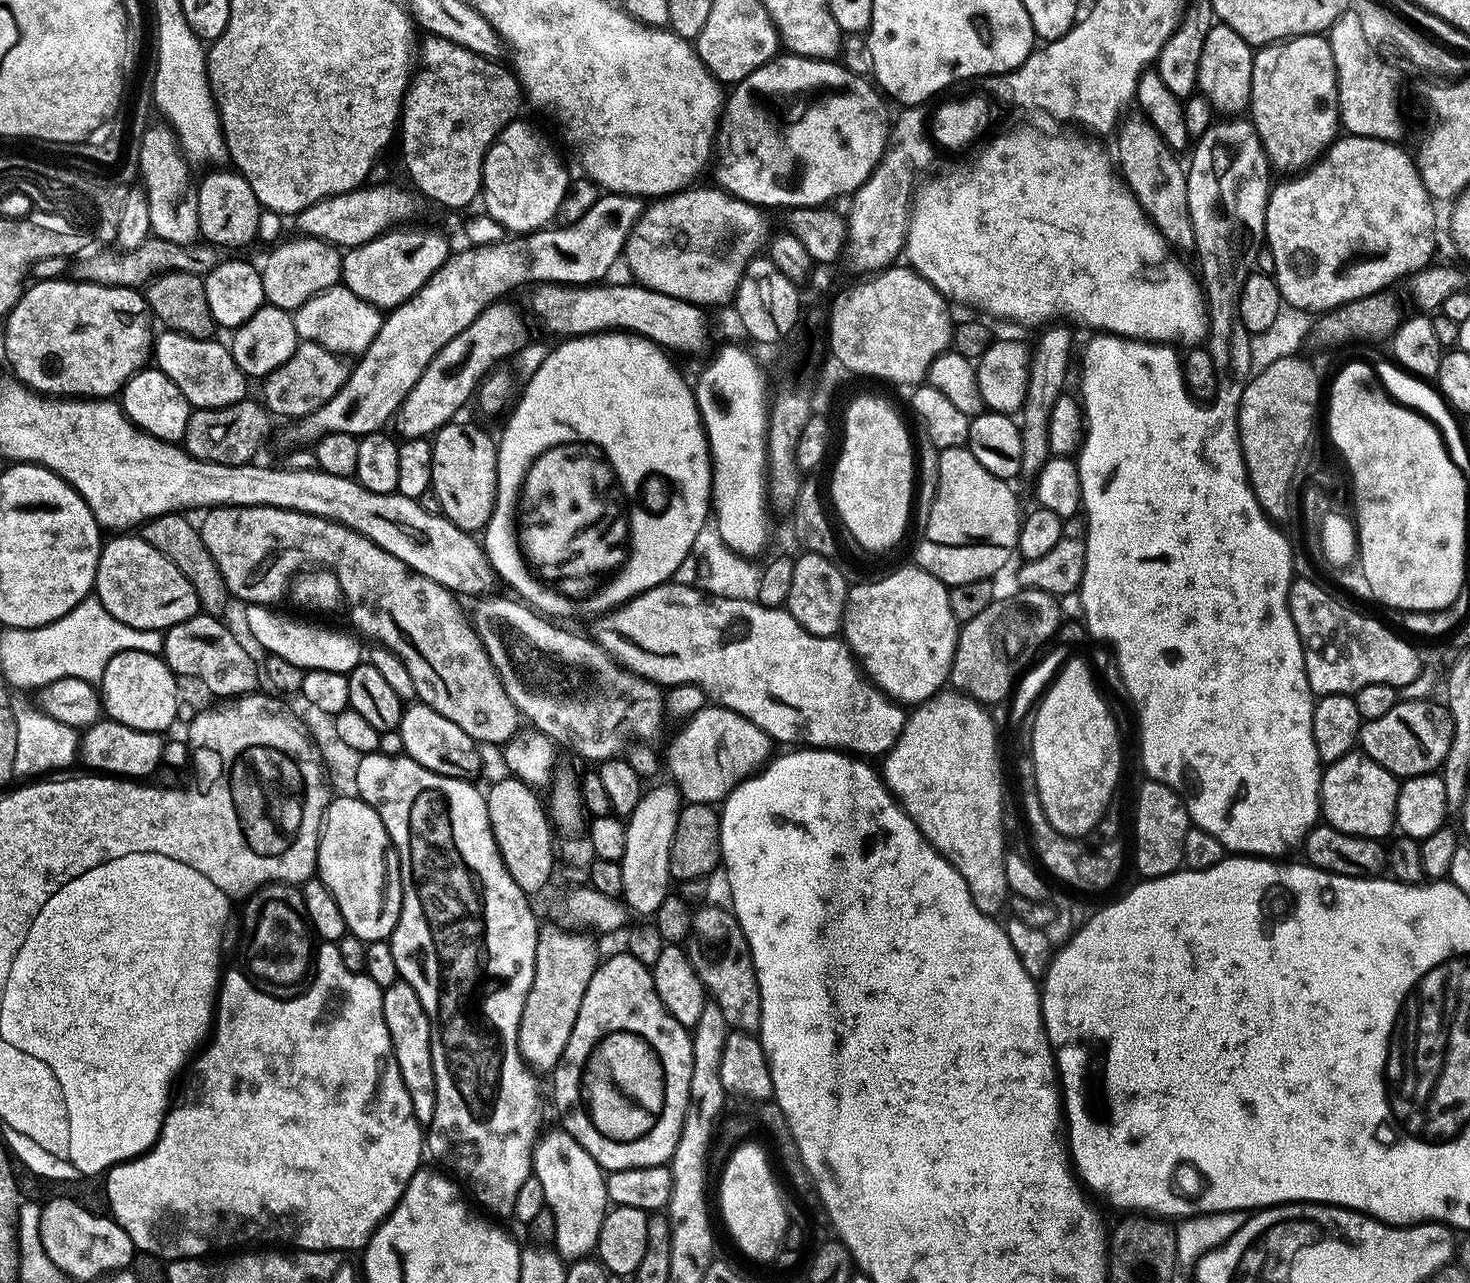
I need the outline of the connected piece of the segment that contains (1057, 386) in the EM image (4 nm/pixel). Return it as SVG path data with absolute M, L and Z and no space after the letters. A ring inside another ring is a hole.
M1056 322L1045 327L1040 337L1036 340L1036 345L1031 345L1030 359L1028 362L1028 389L1024 395L1024 406L1022 415L1018 423L1022 434L1022 466L1024 472L1035 474L1050 459L1050 449L1048 446L1048 422L1054 402L1065 391L1064 383L1068 380L1068 363L1072 360L1072 332L1067 328L1069 325L1064 322Z

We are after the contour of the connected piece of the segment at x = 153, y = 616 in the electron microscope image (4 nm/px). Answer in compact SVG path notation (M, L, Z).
M116 534L113 536L116 536L113 540L105 539L100 549L94 596L95 599L102 602L102 606L106 606L106 610L110 610L110 614L114 614L114 618L118 618L118 622L126 622L126 626L134 626L138 630L164 632L167 629L178 626L178 622L186 622L191 616L197 615L201 611L198 594L194 594L194 586L190 586L190 582L186 582L186 574L182 574L182 570L178 570L178 566L174 566L174 562L170 562L170 558L166 558L166 554L162 554L154 546L150 546L150 542L146 542L138 534Z

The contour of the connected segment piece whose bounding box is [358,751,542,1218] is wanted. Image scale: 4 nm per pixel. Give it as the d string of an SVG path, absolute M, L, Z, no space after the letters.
M370 752L361 755L358 762L358 796L365 800L382 818L386 830L390 834L396 853L400 856L400 881L402 882L402 910L398 922L394 926L390 943L394 950L394 962L406 972L410 982L418 994L418 1002L422 1002L422 1010L426 1010L430 1022L430 1058L434 1062L436 1075L436 1109L434 1118L426 1132L426 1152L433 1156L453 1177L462 1181L463 1187L476 1195L476 1200L484 1208L493 1212L491 1215L512 1216L514 1202L518 1198L518 1190L522 1190L522 1182L526 1182L532 1171L532 1150L536 1146L540 1128L540 1088L536 1085L537 1077L529 1070L520 1057L518 1042L518 1026L522 1018L522 1006L526 1006L526 994L534 982L534 966L536 965L536 916L528 905L529 893L524 892L514 878L506 870L500 857L498 846L494 842L494 834L490 826L490 818L484 801L485 793L472 785L473 781L459 776L443 776L434 774L418 762L406 755L387 756L385 752Z

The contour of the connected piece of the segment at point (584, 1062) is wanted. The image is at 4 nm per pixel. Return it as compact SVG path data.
M627 954L607 957L590 978L570 1042L552 1069L552 1096L564 1131L608 1172L667 1165L686 1118L692 1037L662 1006L649 965Z

